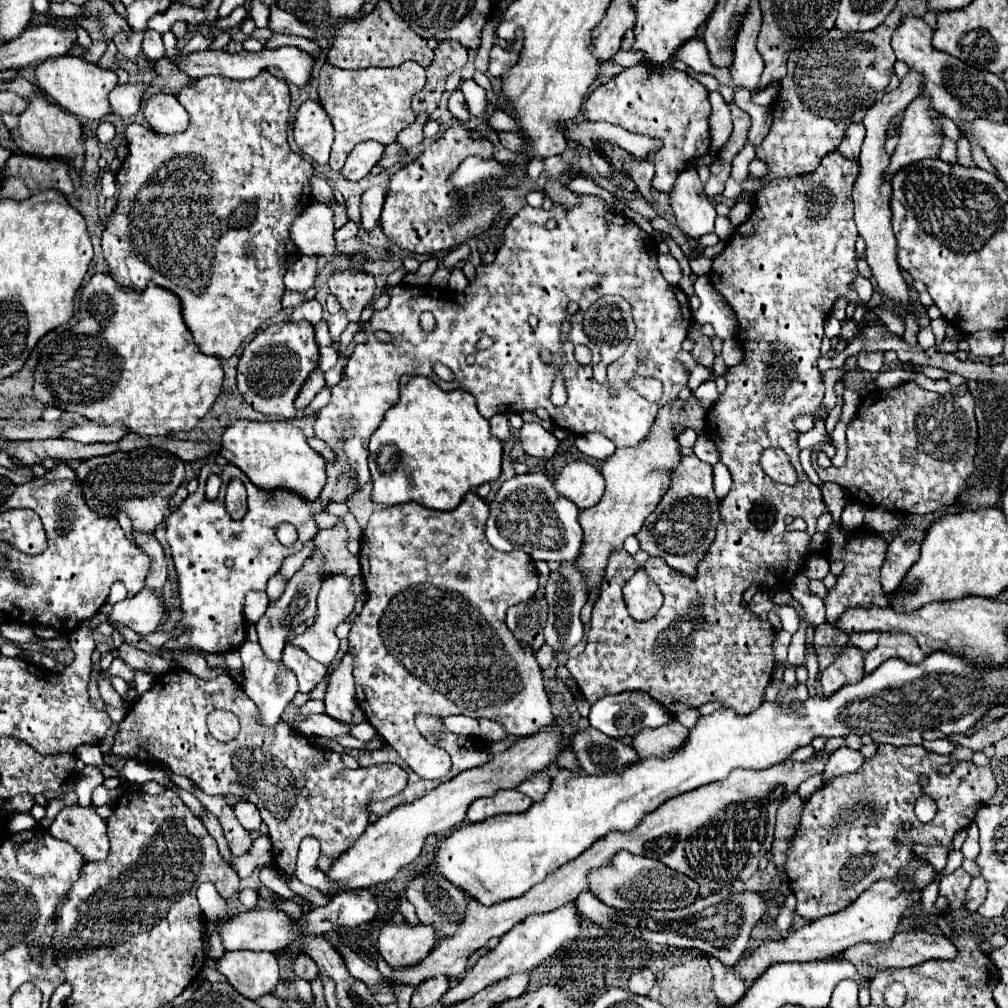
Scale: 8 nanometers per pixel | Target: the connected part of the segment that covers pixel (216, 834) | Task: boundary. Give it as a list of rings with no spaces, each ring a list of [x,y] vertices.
[[[204,813],[201,818],[201,821],[207,828],[208,832],[216,840],[218,844],[218,849],[224,860],[231,863],[232,853],[227,845],[226,839],[223,835],[222,827],[217,818],[211,813]]]

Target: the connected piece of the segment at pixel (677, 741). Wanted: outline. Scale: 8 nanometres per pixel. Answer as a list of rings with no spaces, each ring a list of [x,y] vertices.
[[[670,721],[656,729],[642,729],[632,737],[632,749],[638,753],[638,757],[648,755],[666,755],[678,749],[682,741],[686,739],[686,727],[682,727],[678,721]]]

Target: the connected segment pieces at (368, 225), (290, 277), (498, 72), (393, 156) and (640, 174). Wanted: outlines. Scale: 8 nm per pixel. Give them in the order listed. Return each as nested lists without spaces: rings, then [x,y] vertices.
[[[370,187],[364,191],[362,195],[362,227],[364,231],[372,231],[378,221],[380,221],[380,213],[382,213],[382,205],[384,205],[384,197],[386,197],[386,189],[384,187]]]
[[[304,255],[288,267],[288,273],[284,277],[286,291],[304,293],[306,289],[310,289],[314,285],[314,277],[316,277],[316,257]]]
[[[500,45],[492,47],[490,53],[490,67],[488,73],[490,77],[502,77],[508,69],[512,69],[520,59],[520,53],[506,53],[506,49],[502,49]]]
[[[396,143],[386,145],[386,147],[384,147],[384,153],[382,153],[382,159],[378,161],[378,167],[382,167],[382,169],[394,167],[394,165],[400,161],[400,155],[402,155],[402,153],[404,153],[404,151],[402,151],[400,145],[396,145]]]
[[[640,161],[640,163],[626,163],[624,165],[626,173],[636,181],[636,187],[638,191],[644,195],[644,193],[650,193],[650,187],[652,187],[652,179],[654,179],[654,165],[648,163],[648,161]]]

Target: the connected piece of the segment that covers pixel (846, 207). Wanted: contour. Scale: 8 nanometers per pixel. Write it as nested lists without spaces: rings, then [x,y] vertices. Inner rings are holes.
[[[828,153],[826,157],[822,157],[822,163],[820,167],[810,173],[804,181],[802,179],[774,179],[770,181],[764,189],[760,189],[756,193],[756,201],[754,201],[754,211],[752,215],[748,217],[746,223],[742,223],[740,227],[736,227],[736,233],[730,237],[730,241],[726,243],[724,251],[714,257],[714,265],[712,265],[712,273],[708,275],[712,285],[716,287],[716,291],[720,295],[724,295],[724,299],[728,301],[728,305],[734,309],[736,317],[738,317],[738,341],[744,345],[744,361],[736,367],[730,367],[726,371],[726,391],[718,397],[718,401],[708,409],[708,415],[706,415],[706,435],[714,441],[714,445],[718,447],[720,451],[720,461],[728,467],[728,471],[732,473],[732,479],[734,479],[734,485],[732,485],[732,491],[720,501],[720,525],[716,529],[716,539],[714,543],[710,545],[706,557],[700,561],[700,571],[694,575],[694,577],[686,577],[674,569],[670,569],[660,557],[650,557],[646,563],[644,563],[644,571],[648,573],[648,576],[662,591],[664,595],[664,605],[660,607],[660,611],[654,615],[654,619],[650,621],[634,621],[628,613],[628,607],[626,607],[626,601],[622,597],[622,587],[630,581],[630,577],[638,571],[638,565],[634,561],[634,557],[630,553],[626,553],[624,549],[618,549],[610,555],[608,559],[608,567],[606,567],[606,575],[602,579],[602,591],[600,591],[600,597],[596,599],[594,607],[592,607],[592,623],[590,623],[590,631],[588,631],[588,643],[586,643],[586,649],[574,657],[574,659],[568,659],[566,667],[570,671],[570,675],[574,677],[574,681],[578,683],[582,695],[586,697],[588,703],[596,703],[600,697],[604,695],[616,695],[616,693],[622,693],[622,691],[644,691],[648,693],[652,699],[656,699],[660,705],[664,705],[672,715],[688,709],[688,707],[700,707],[712,699],[718,699],[722,701],[724,707],[732,707],[736,713],[740,715],[746,715],[754,709],[758,709],[758,705],[762,703],[764,699],[764,691],[766,691],[766,685],[772,681],[772,671],[774,671],[774,655],[772,655],[772,641],[774,641],[774,629],[768,621],[760,621],[760,617],[756,617],[750,609],[744,609],[742,607],[742,595],[744,591],[752,585],[752,583],[758,583],[760,587],[768,587],[768,589],[786,589],[792,581],[792,577],[804,567],[806,563],[806,557],[810,553],[810,537],[816,533],[816,519],[826,513],[826,507],[824,507],[824,501],[822,501],[822,495],[820,495],[820,489],[808,479],[808,475],[802,471],[800,467],[800,461],[798,461],[798,453],[800,453],[800,447],[796,443],[798,439],[798,431],[794,429],[794,423],[792,419],[796,415],[804,415],[804,413],[814,413],[820,409],[820,403],[822,403],[822,397],[824,397],[824,385],[820,381],[820,371],[816,367],[816,361],[820,357],[820,343],[822,343],[822,337],[824,337],[824,319],[828,317],[828,311],[832,309],[834,301],[838,297],[846,297],[848,301],[856,303],[856,313],[854,313],[854,319],[860,321],[864,317],[864,307],[862,307],[862,301],[858,299],[858,295],[850,289],[850,283],[852,279],[858,275],[858,269],[856,269],[856,261],[858,261],[858,255],[856,255],[856,239],[858,239],[858,229],[856,229],[856,223],[854,223],[854,215],[852,215],[852,183],[856,181],[856,175],[858,175],[858,163],[856,161],[846,161],[840,153]],[[766,447],[782,447],[784,453],[788,453],[790,457],[790,463],[796,467],[796,473],[798,473],[798,481],[794,485],[780,485],[776,481],[772,481],[760,467],[758,459],[760,459],[760,453],[766,449]],[[786,517],[802,517],[806,519],[808,527],[804,531],[790,531],[786,527]]]

